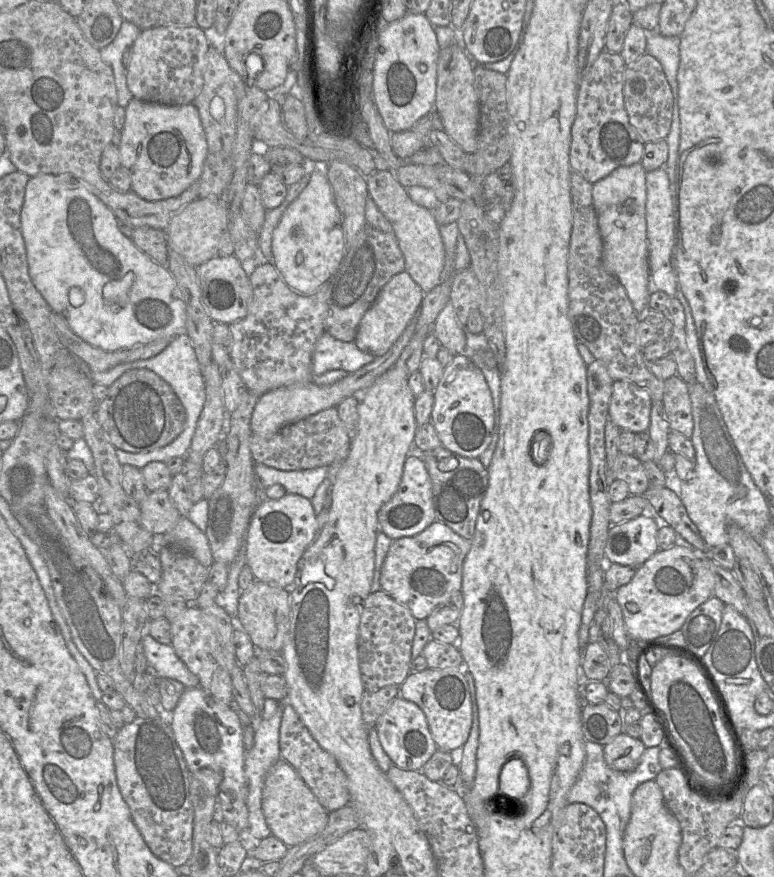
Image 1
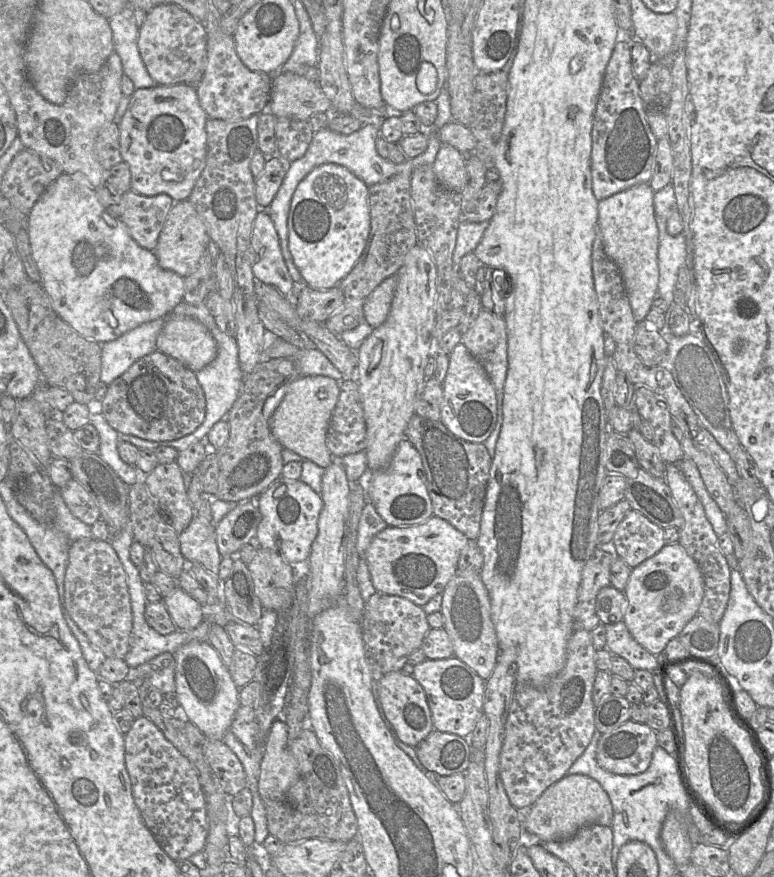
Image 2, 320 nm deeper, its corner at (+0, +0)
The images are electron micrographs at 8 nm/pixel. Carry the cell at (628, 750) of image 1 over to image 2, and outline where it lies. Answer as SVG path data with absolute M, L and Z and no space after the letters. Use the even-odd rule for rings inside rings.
M630 719L618 728L601 734L597 744L596 759L603 769L611 773L618 775L640 774L648 769L657 745L655 730L646 723L638 723Z

